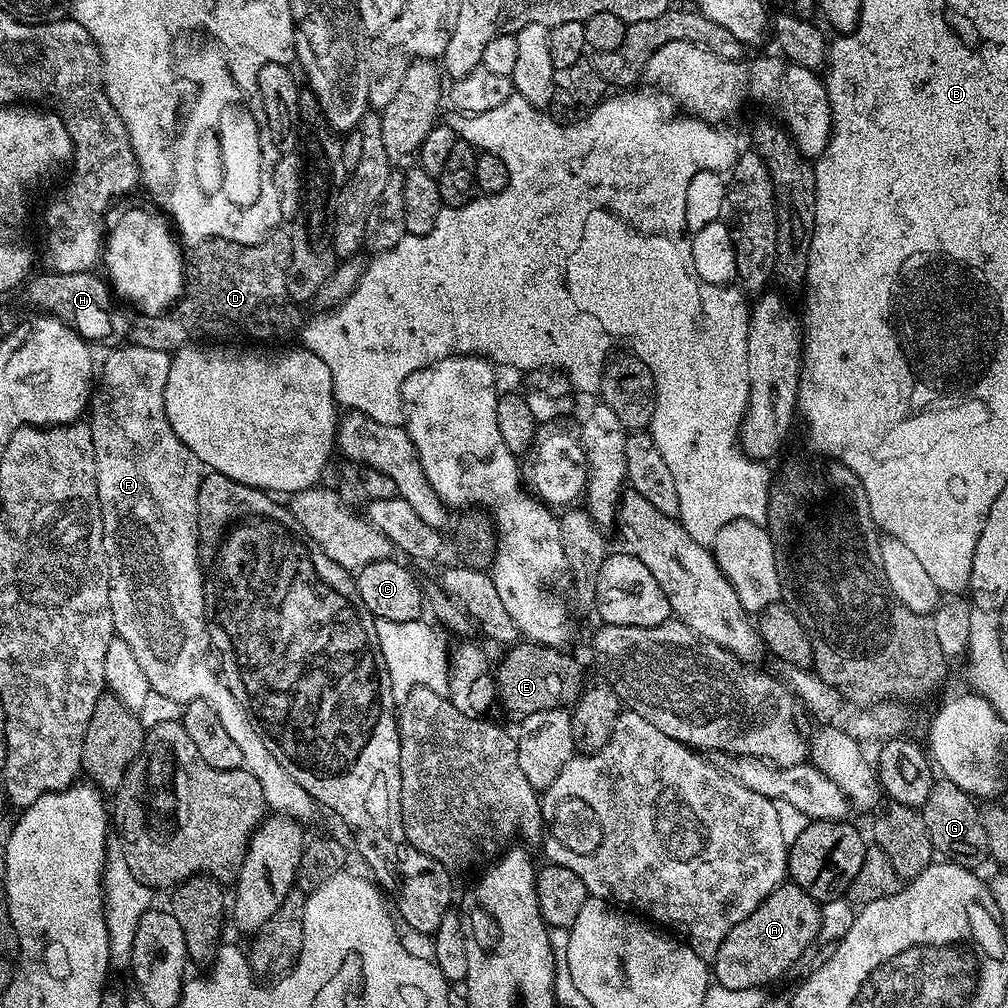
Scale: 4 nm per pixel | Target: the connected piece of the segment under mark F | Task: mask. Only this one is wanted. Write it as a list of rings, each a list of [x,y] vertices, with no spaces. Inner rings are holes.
[[[129,343],[127,345],[128,348],[124,347],[113,347],[111,349],[112,353],[105,358],[104,369],[101,372],[99,369],[98,383],[95,385],[94,395],[90,400],[90,416],[92,412],[90,427],[92,430],[92,441],[94,442],[94,458],[96,459],[98,502],[100,503],[100,513],[102,514],[102,550],[104,551],[106,570],[108,571],[112,631],[119,639],[126,642],[126,646],[130,646],[130,650],[134,650],[134,658],[138,658],[138,666],[142,666],[142,674],[146,674],[146,682],[149,689],[155,695],[157,692],[158,695],[165,696],[168,700],[180,700],[179,702],[201,700],[206,702],[206,706],[214,706],[214,714],[218,714],[218,719],[222,721],[223,728],[229,732],[230,739],[238,745],[238,750],[242,750],[244,767],[247,768],[250,774],[254,774],[254,778],[258,778],[258,782],[262,786],[265,805],[273,813],[281,816],[290,816],[297,822],[305,822],[304,820],[311,818],[312,808],[314,809],[312,797],[306,794],[306,790],[302,790],[302,786],[298,786],[298,782],[294,782],[294,778],[290,778],[290,774],[286,774],[286,770],[282,770],[282,766],[278,766],[278,758],[274,758],[274,754],[270,754],[270,750],[266,750],[266,745],[262,743],[262,738],[258,738],[258,730],[254,730],[254,726],[250,726],[247,707],[238,697],[230,694],[228,684],[225,681],[220,681],[214,673],[204,672],[204,655],[208,652],[208,624],[204,621],[204,576],[206,580],[206,572],[205,569],[204,572],[200,569],[202,545],[200,543],[198,494],[200,493],[200,484],[204,481],[206,475],[206,469],[200,463],[198,457],[182,442],[182,438],[178,438],[178,434],[174,434],[174,430],[166,418],[164,395],[166,394],[166,374],[170,374],[171,355],[162,350],[146,350],[146,346],[138,346],[134,343]]]

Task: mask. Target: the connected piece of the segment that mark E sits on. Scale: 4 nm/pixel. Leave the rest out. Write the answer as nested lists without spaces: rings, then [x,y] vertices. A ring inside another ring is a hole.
[[[524,640],[514,644],[496,668],[496,692],[505,708],[523,718],[542,709],[568,708],[575,705],[586,686],[579,662],[555,645]]]

